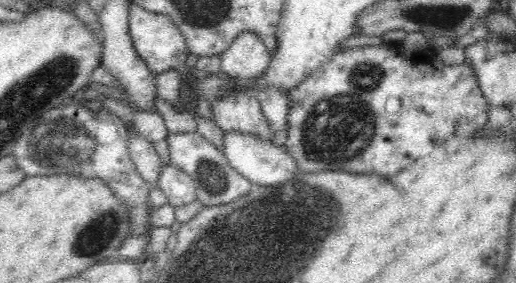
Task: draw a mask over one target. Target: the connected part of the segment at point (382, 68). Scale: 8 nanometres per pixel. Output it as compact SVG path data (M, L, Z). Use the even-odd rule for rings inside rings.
M384 42L382 45L363 45L353 48L344 48L331 52L315 69L312 69L297 85L294 85L289 91L289 139L285 143L286 152L295 162L295 165L301 170L310 172L313 169L343 169L355 171L355 173L395 173L401 167L409 165L415 158L427 155L432 147L442 140L447 133L467 133L481 129L487 123L489 109L491 104L487 96L483 94L479 86L479 76L475 72L475 66L469 62L461 61L451 64L449 62L439 61L437 51L433 48L425 47L420 52L413 48L405 49L400 42Z

